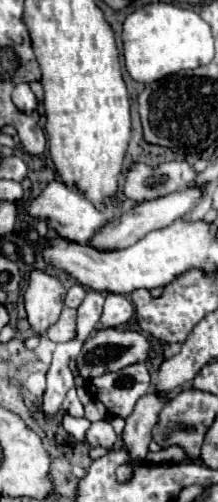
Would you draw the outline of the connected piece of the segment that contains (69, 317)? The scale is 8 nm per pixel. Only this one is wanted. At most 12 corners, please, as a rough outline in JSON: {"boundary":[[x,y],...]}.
{"boundary":[[65,307],[59,321],[47,329],[55,343],[75,337],[77,311]]}

